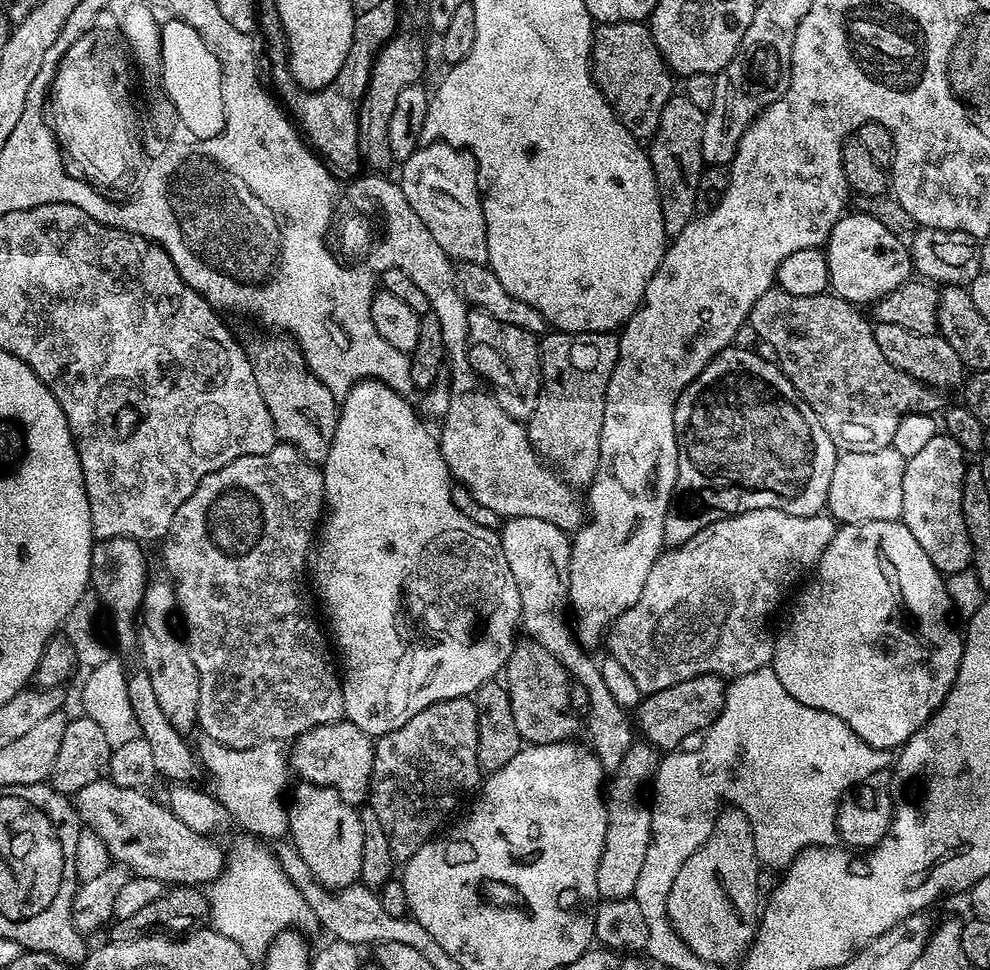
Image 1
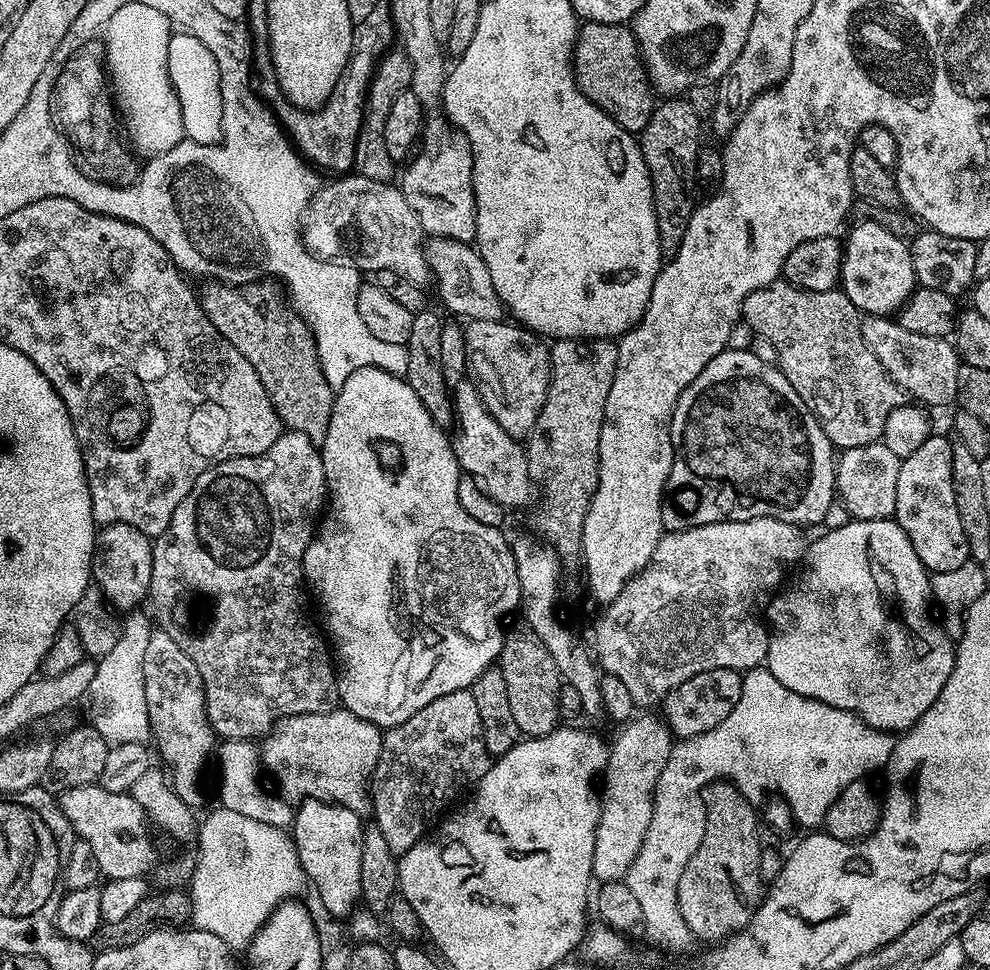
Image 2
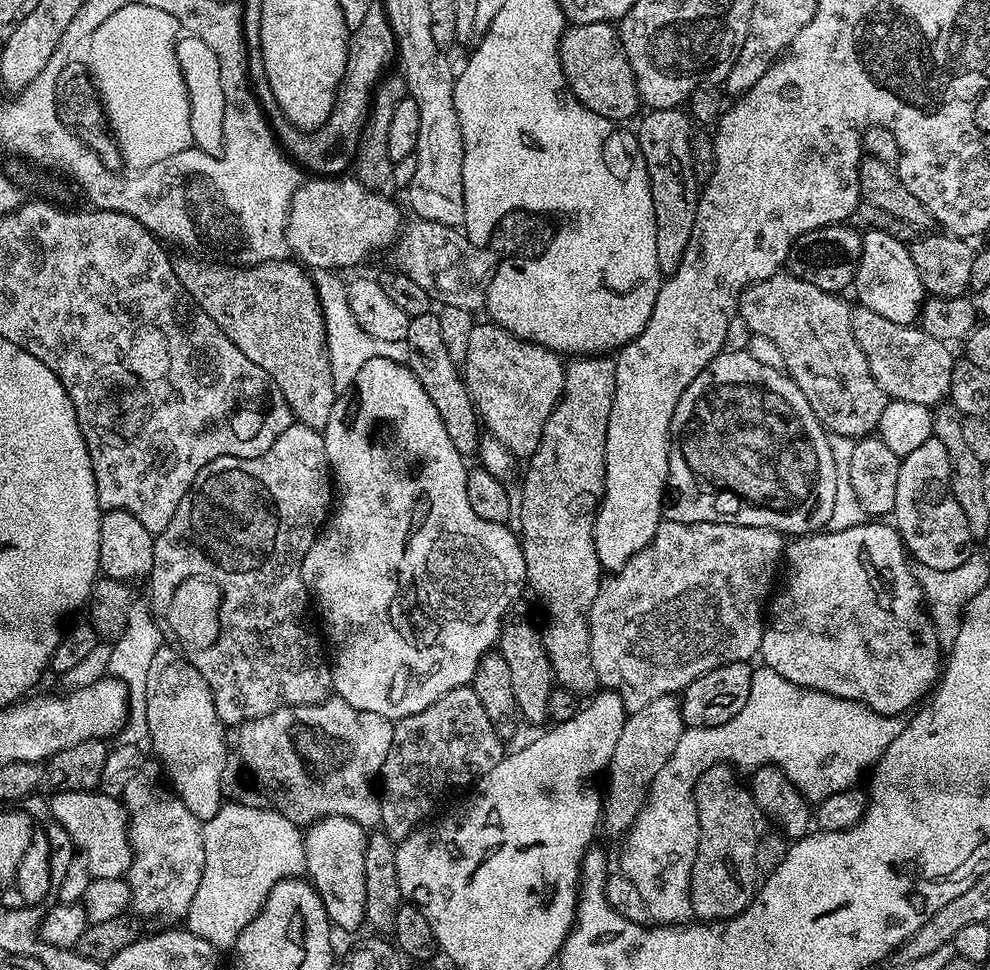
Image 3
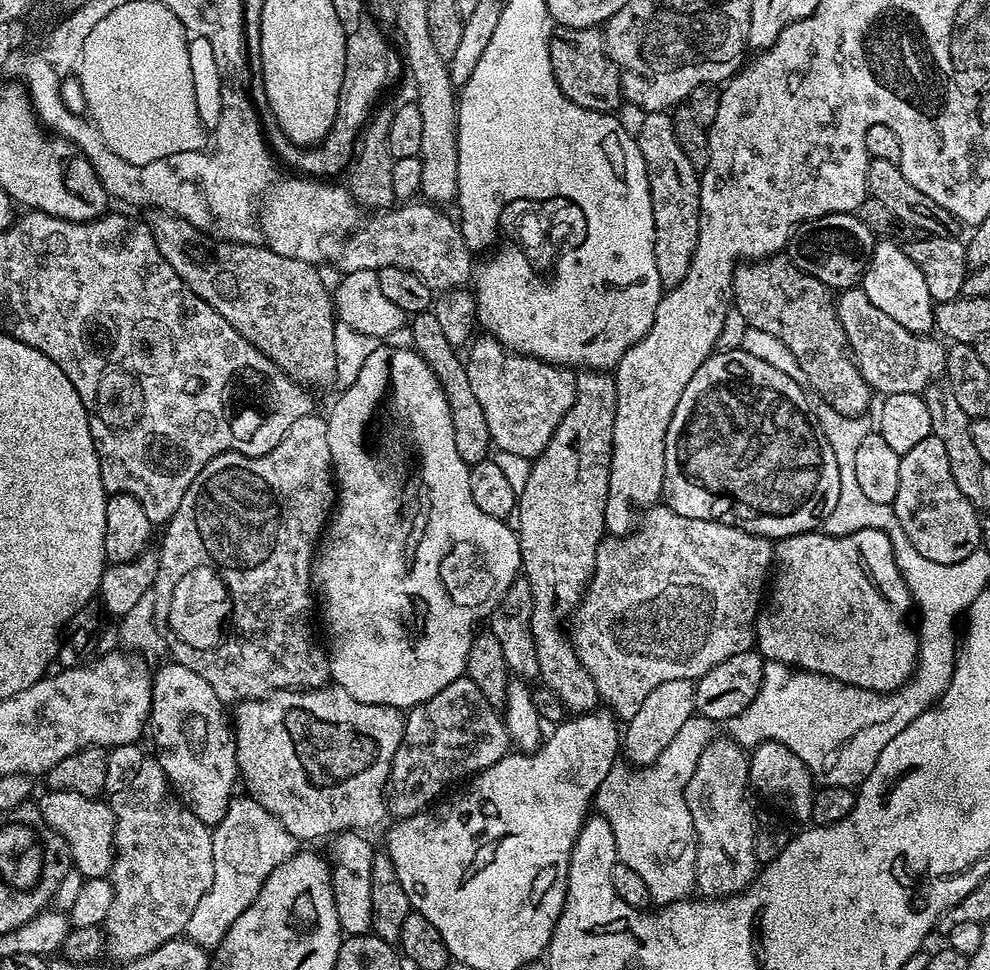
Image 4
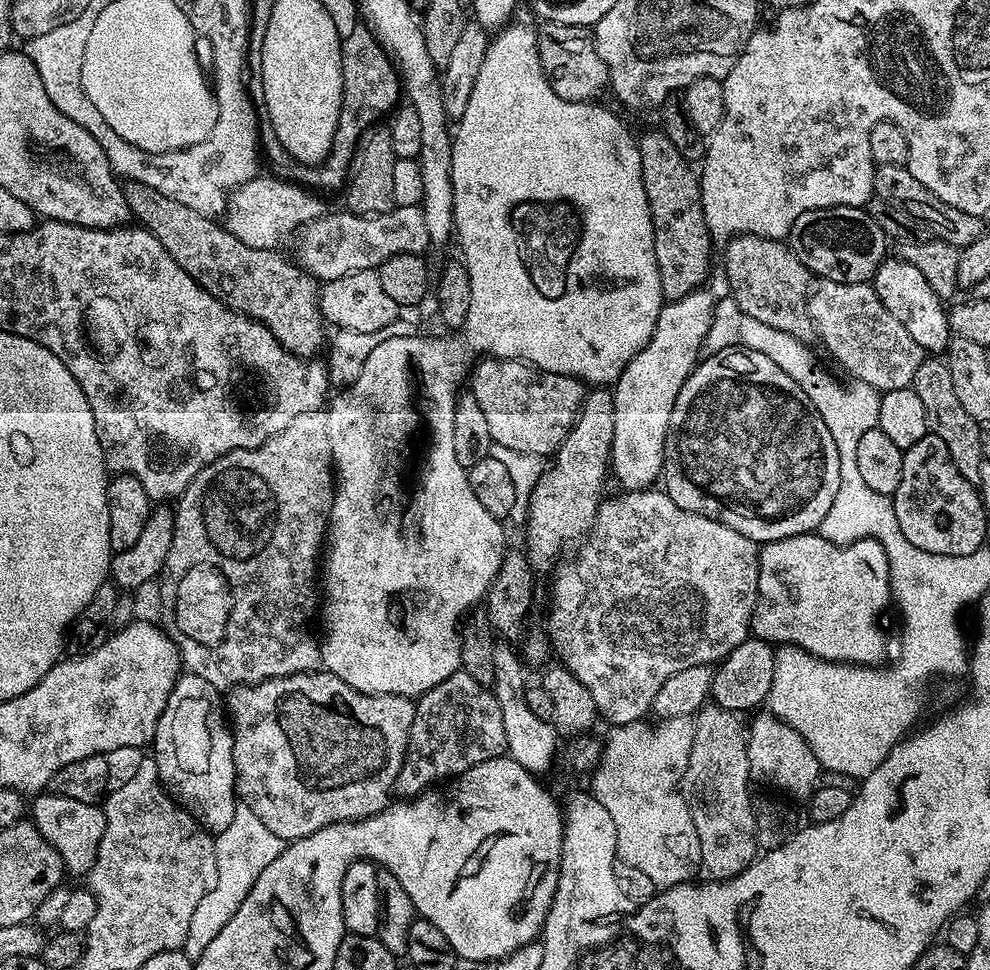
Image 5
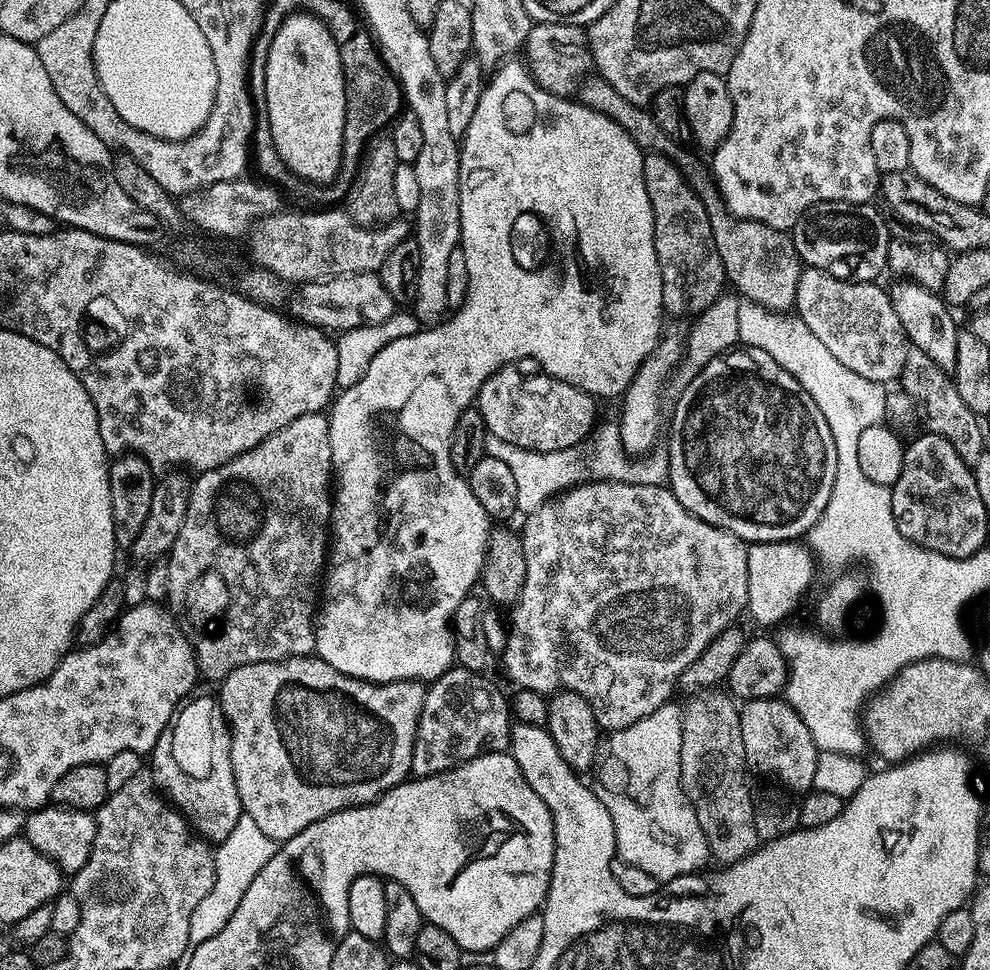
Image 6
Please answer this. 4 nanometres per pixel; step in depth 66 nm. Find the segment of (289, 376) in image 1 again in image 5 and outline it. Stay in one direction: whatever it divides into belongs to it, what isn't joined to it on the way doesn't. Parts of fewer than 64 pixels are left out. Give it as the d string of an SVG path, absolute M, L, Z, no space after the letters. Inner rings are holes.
M137 180L127 181L123 185L123 190L129 213L135 219L136 216L140 219L137 220L139 227L146 228L150 234L154 234L154 238L158 238L158 242L166 246L170 258L174 258L174 262L178 262L178 266L182 266L182 270L186 270L186 274L190 274L190 278L194 278L194 282L198 282L202 290L214 294L214 298L221 300L226 307L265 324L270 334L274 334L274 338L287 352L301 358L312 358L319 353L316 351L320 347L325 347L326 321L320 312L321 285L316 277L304 271L299 263L291 259L288 261L286 257L279 256L279 251L271 248L246 246L246 242L234 238L234 234L230 234L227 228L217 223L213 217L198 214L198 210L190 210L190 206L182 206L182 202L174 202L174 198L166 198L158 194L158 190L140 184Z

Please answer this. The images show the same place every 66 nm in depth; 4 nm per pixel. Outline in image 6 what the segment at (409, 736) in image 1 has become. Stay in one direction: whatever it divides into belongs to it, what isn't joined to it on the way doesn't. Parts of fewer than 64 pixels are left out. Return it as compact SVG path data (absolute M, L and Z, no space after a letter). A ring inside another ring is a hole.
M453 666L427 685L418 718L418 730L414 738L411 771L413 777L433 776L439 772L445 772L470 758L481 756L487 752L509 751L508 743L514 723L514 717L510 711L510 700L507 695L503 696L487 680L488 678L487 675L471 672L468 668Z

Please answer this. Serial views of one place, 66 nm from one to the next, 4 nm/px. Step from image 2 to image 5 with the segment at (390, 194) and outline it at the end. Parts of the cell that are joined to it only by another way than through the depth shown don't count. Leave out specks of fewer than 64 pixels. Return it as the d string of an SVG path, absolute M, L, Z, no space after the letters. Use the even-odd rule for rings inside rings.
M257 174L254 179L232 189L222 224L234 238L246 242L246 246L276 250L291 232L299 233L311 220L325 215L326 207L315 191L281 180L275 174L267 175Z

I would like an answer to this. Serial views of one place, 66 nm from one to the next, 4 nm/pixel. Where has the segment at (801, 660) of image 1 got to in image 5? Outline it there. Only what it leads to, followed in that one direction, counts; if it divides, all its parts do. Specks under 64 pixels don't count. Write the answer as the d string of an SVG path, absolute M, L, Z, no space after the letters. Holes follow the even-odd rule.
M803 532L797 536L790 538L782 538L781 540L769 540L760 548L760 561L758 562L758 594L756 595L756 609L752 611L752 627L750 629L751 635L757 640L764 640L773 646L783 646L785 644L792 644L795 648L806 650L810 654L814 654L820 660L831 660L833 664L855 664L857 666L876 666L881 663L880 659L884 656L884 632L880 629L880 619L884 616L884 596L886 600L886 593L890 589L890 570L888 569L888 559L886 558L886 550L882 550L882 546L876 540L856 540L852 544L842 544L837 546L826 538L822 538L816 532Z

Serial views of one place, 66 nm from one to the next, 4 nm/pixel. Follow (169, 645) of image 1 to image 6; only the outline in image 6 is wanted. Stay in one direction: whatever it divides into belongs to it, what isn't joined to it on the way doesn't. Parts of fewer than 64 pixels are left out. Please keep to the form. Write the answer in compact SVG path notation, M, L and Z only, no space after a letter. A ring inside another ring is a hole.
M215 695L196 696L181 703L178 714L162 730L150 753L152 782L170 798L197 836L218 845L234 830L242 814L238 786L230 762L232 733Z

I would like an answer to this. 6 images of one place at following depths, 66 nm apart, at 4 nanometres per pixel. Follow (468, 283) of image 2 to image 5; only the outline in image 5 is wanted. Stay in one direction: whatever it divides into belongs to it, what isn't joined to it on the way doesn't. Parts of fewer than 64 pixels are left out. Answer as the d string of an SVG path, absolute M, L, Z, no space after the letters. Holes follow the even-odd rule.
M411 202L403 204L377 216L357 216L355 212L341 210L329 211L317 220L311 220L302 229L302 235L299 237L300 249L297 250L295 259L300 267L316 277L317 281L327 282L351 272L379 269L380 264L386 262L386 258L396 254L424 254L424 251L430 248L424 209Z

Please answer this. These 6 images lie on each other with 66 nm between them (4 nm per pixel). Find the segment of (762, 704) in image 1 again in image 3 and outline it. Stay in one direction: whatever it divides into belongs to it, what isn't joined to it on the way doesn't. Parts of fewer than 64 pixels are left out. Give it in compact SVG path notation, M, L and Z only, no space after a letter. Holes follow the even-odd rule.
M763 666L755 669L750 682L750 699L752 712L760 712L760 704L776 704L776 712L768 712L768 720L752 720L752 712L744 712L744 756L736 756L736 752L728 752L728 728L710 726L709 728L685 727L682 738L678 738L678 746L674 754L670 754L670 762L658 770L652 787L648 790L646 803L636 815L635 822L623 837L624 853L620 856L619 871L634 882L634 886L642 894L649 912L676 912L682 914L685 922L693 919L690 902L690 874L692 863L700 841L698 826L698 810L692 797L690 786L696 780L696 772L700 772L710 762L725 762L737 770L755 770L775 766L783 770L786 778L803 794L809 802L819 802L830 798L830 794L838 794L839 788L853 787L860 772L867 773L870 766L882 758L884 748L890 746L898 734L902 734L905 721L900 716L883 716L874 710L863 707L853 700L832 697L824 692L813 692L790 682L786 678L776 676L776 688L772 688L773 671Z

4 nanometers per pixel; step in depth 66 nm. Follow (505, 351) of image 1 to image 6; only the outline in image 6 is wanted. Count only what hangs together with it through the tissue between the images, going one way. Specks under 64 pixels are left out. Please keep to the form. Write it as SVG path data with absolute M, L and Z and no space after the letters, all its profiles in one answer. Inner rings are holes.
M519 367L498 368L482 382L474 404L488 427L489 436L535 452L566 450L583 445L597 425L597 401L582 390L547 374L523 376Z

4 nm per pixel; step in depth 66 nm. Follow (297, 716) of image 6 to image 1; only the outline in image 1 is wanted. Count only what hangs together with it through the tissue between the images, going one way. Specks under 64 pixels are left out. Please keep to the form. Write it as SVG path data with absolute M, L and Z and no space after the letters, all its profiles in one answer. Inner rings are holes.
M346 718L335 720L333 724L311 728L297 736L290 744L291 771L306 784L317 784L334 789L342 799L353 806L367 801L368 784L372 781L373 737L358 730Z

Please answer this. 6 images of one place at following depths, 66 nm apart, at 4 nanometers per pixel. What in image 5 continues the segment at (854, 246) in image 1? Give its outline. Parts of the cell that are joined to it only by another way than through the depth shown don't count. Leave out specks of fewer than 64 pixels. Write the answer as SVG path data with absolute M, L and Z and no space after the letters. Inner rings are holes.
M885 258L876 271L874 287L878 298L882 298L882 306L886 306L886 310L890 310L898 322L902 322L906 334L910 334L910 338L914 338L914 342L918 342L925 353L947 353L948 342L953 337L948 324L948 308L945 301L940 300L934 290L930 290L926 278L922 278L922 273L915 266L899 258Z

